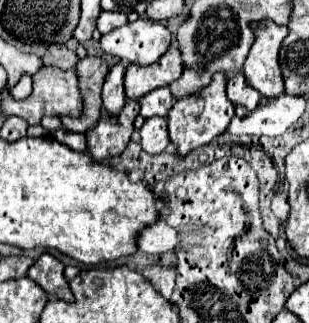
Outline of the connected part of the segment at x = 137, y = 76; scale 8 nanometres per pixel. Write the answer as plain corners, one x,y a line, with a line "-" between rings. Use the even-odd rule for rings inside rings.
169,48
155,64
137,66
129,64
125,72
125,94
131,100
141,100
147,92
169,86
183,72
181,52
177,48

